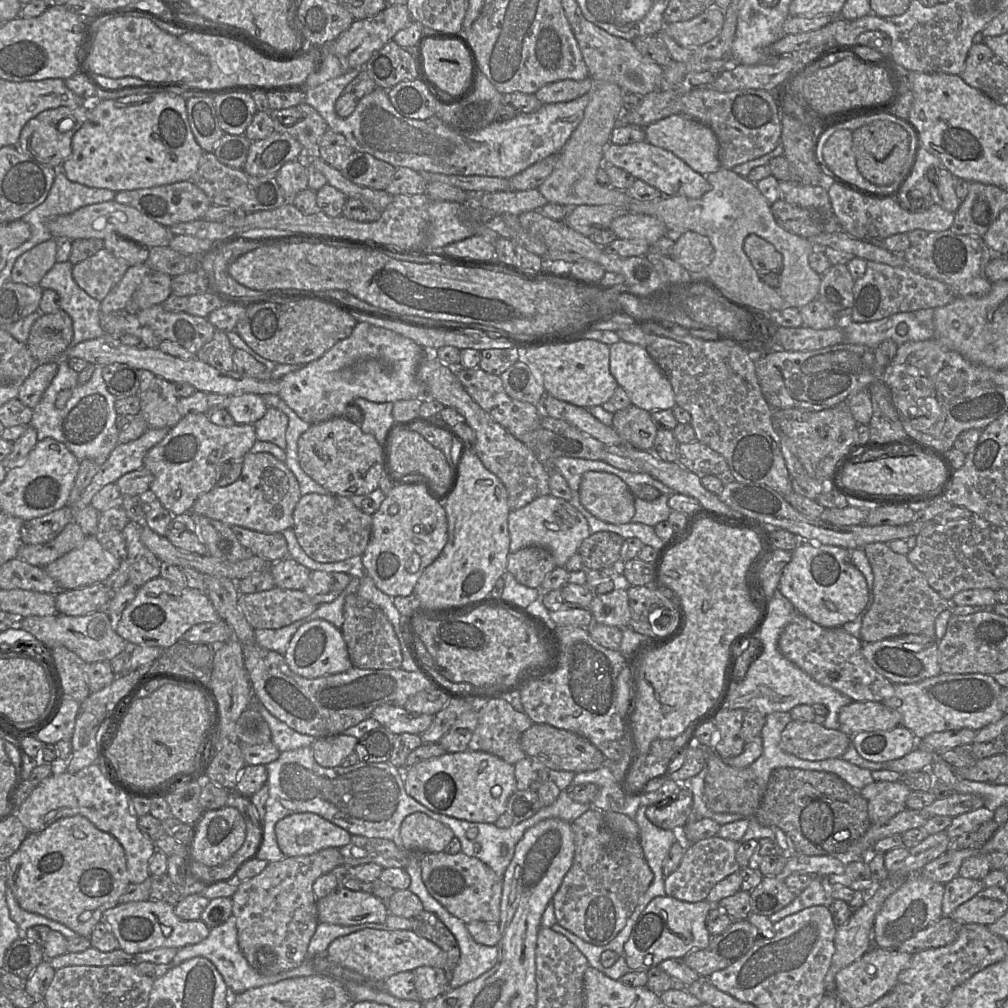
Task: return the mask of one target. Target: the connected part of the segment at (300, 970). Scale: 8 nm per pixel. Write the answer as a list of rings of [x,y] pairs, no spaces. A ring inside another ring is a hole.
[[[230,916],[223,924],[211,928],[208,937],[203,941],[197,944],[187,945],[178,949],[178,952],[171,963],[160,964],[160,973],[164,974],[171,968],[176,967],[181,963],[194,957],[207,958],[215,965],[219,973],[222,975],[229,989],[230,995],[238,995],[245,992],[246,990],[258,988],[269,984],[275,984],[279,981],[289,978],[312,976],[318,974],[314,969],[313,963],[310,959],[306,959],[298,967],[285,972],[274,975],[259,974],[250,966],[239,947],[236,919],[234,916]]]

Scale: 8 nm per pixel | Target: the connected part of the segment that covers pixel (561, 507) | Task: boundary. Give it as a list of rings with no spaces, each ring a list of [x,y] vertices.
[[[551,495],[539,497],[518,509],[511,510],[508,517],[510,553],[538,546],[550,551],[556,567],[565,567],[569,558],[577,553],[582,541],[590,536],[590,528],[585,517],[568,501]]]

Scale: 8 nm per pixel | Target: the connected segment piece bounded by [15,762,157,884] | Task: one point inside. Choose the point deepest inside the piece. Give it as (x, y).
(88, 793)

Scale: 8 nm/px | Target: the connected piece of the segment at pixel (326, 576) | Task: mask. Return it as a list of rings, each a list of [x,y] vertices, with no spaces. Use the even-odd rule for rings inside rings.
[[[311,571],[304,591],[318,606],[330,603],[345,590],[351,578],[344,572]]]

